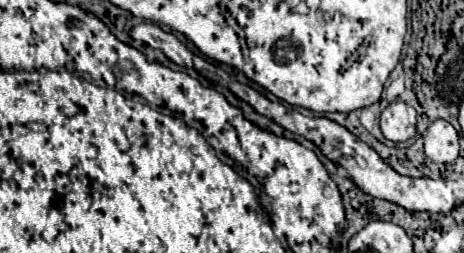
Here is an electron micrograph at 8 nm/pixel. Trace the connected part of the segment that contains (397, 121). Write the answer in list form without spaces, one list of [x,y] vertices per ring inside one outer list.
[[[404,101],[390,103],[380,115],[380,129],[390,141],[408,141],[416,135],[416,111]]]

